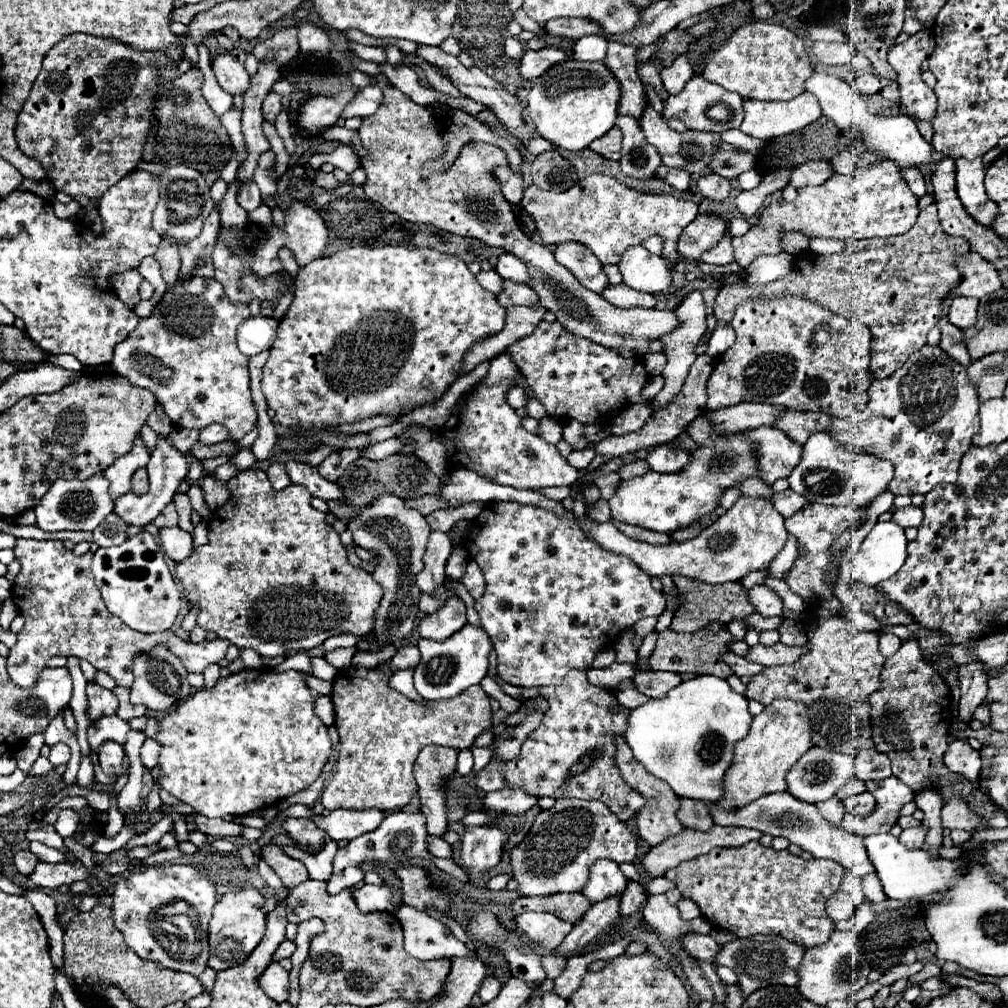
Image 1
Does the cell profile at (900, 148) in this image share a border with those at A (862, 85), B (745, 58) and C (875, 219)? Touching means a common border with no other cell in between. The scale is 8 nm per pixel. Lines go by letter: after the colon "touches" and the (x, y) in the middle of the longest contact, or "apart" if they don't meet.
A: touches (857, 89)
B: touches (806, 80)
C: touches (893, 160)

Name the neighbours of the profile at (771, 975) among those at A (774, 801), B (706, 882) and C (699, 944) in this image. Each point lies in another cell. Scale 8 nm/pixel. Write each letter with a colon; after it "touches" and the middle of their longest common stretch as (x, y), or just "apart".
A: apart
B: touches (777, 934)
C: touches (717, 955)

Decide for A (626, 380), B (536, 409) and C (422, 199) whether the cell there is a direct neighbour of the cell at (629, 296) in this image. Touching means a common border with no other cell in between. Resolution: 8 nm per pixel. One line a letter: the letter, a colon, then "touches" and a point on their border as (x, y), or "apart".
A: apart
B: apart
C: touches (623, 307)

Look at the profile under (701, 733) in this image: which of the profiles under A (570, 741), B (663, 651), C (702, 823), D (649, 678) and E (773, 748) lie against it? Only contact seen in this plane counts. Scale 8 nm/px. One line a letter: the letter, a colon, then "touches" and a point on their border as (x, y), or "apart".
A: touches (627, 723)
B: touches (712, 675)
C: touches (692, 798)
D: touches (668, 692)
E: touches (732, 758)

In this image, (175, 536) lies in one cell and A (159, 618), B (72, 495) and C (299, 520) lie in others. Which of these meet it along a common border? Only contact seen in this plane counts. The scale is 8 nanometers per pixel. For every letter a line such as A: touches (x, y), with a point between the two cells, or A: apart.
A: touches (161, 547)
B: apart
C: touches (186, 556)

